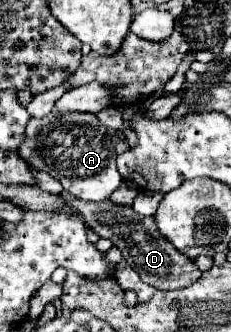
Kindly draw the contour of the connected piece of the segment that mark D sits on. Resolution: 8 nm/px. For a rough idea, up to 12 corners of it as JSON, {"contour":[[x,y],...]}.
{"contour":[[69,200],[143,282],[193,284],[201,270],[139,216],[111,200]]}

